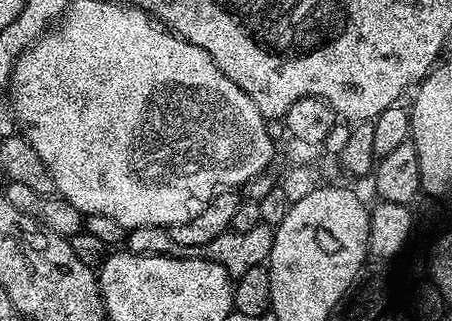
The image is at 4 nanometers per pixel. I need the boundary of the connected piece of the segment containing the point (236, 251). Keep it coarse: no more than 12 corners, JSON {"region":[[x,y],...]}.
{"region":[[163,226],[125,233],[129,254],[210,260],[235,280],[265,265],[273,227],[230,228],[198,248]]}

